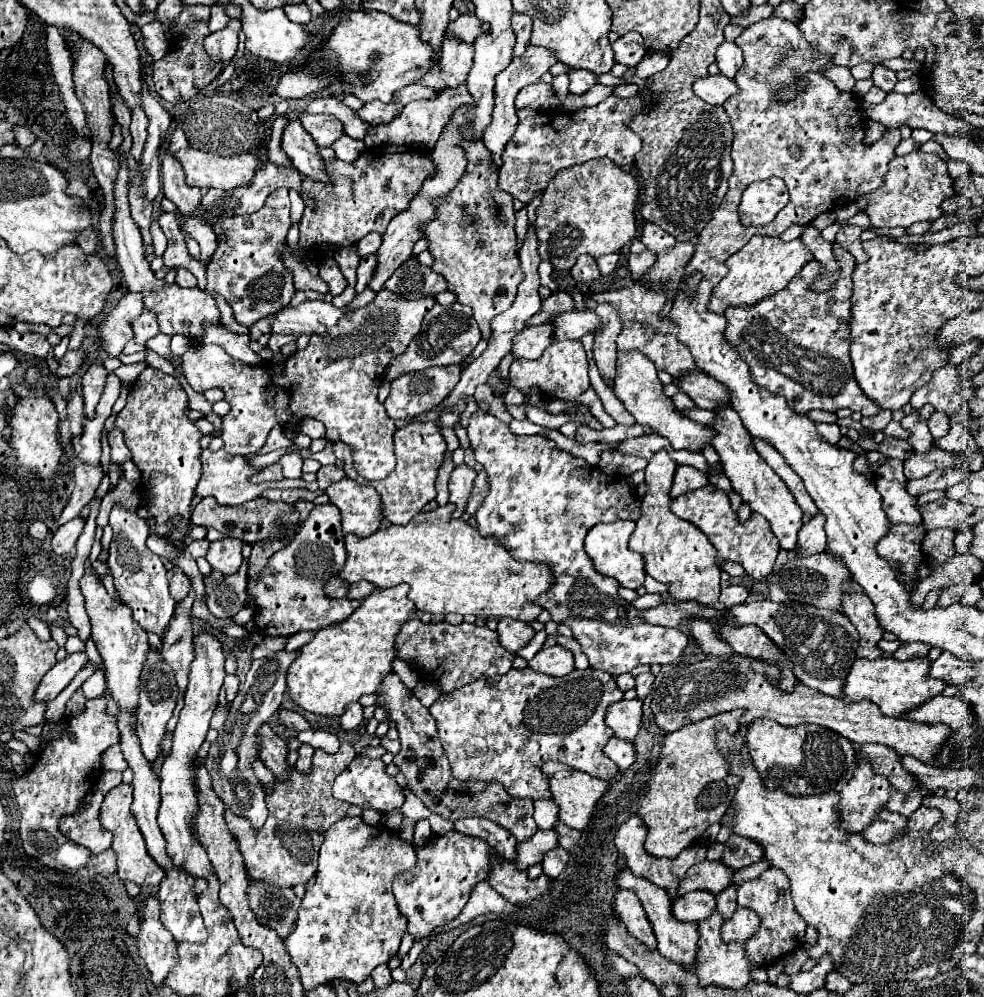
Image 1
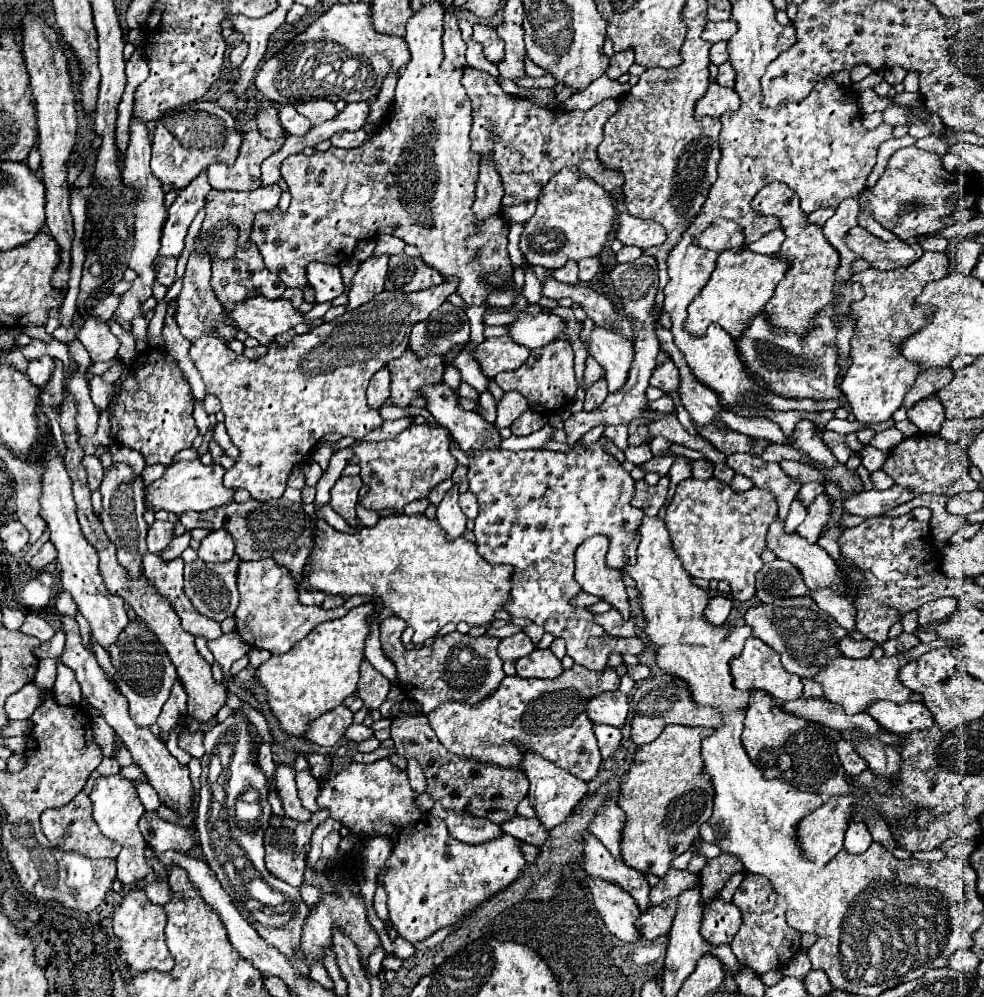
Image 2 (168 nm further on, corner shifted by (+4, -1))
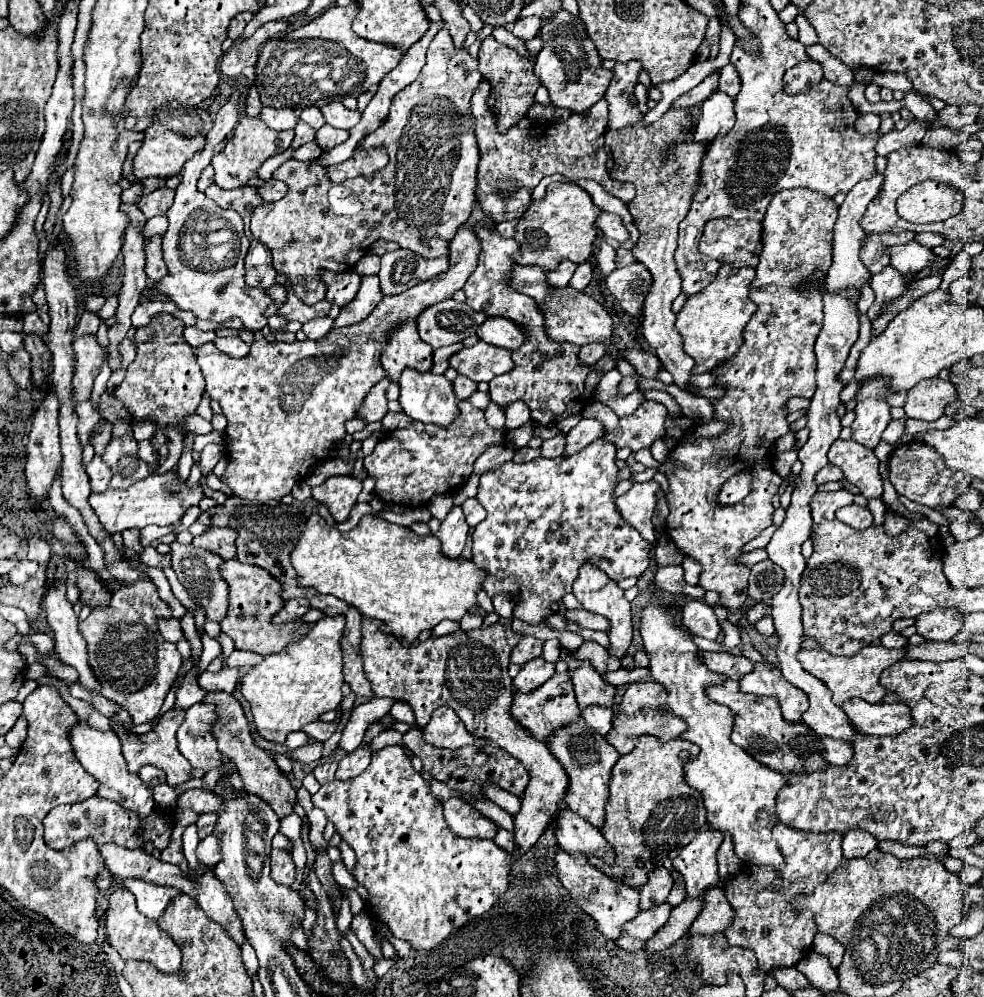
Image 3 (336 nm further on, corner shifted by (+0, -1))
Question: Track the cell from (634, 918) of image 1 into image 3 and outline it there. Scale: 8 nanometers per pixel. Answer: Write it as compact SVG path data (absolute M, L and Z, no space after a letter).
M557 850L555 866L559 880L565 886L565 890L569 890L573 902L581 906L581 910L585 910L585 914L589 914L595 920L597 930L601 930L603 936L611 940L617 938L621 934L621 926L639 914L639 890L629 888L619 880L607 878L603 872L589 866L583 854L569 854L565 850Z

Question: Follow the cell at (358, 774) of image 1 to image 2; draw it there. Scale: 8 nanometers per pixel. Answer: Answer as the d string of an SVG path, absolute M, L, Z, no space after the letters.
M387 758L371 764L349 762L329 778L317 796L321 808L329 808L331 818L349 826L355 834L385 834L393 842L391 858L379 874L387 890L387 908L399 936L409 942L429 938L435 930L457 922L491 894L511 884L525 868L521 844L509 834L485 844L465 844L455 840L441 818L415 808L417 794L407 782L407 774Z

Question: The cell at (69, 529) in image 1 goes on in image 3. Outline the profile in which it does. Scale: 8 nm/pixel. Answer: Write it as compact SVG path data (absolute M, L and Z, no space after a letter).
M21 560L11 572L9 572L9 582L11 584L25 584L33 574L37 572L37 562L31 560Z

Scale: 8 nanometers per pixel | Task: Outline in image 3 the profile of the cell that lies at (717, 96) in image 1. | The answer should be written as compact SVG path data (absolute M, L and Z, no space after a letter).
M715 92L701 106L701 118L695 124L695 142L711 144L717 136L725 136L735 124L733 98L723 92Z

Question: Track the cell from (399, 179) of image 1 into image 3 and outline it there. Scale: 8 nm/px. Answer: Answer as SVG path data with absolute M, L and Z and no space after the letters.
M441 28L429 44L427 62L421 70L421 76L393 98L385 124L361 142L361 146L387 148L389 164L385 168L339 184L327 178L327 168L293 158L273 172L273 178L279 178L287 184L287 194L279 202L265 202L253 210L251 234L255 240L261 240L269 246L275 270L287 274L295 294L305 304L317 304L325 298L325 282L321 280L323 270L343 272L355 268L359 258L363 258L363 254L369 252L369 246L379 238L393 240L401 248L409 248L425 258L449 254L449 242L453 240L457 228L469 218L475 204L479 146L475 140L475 122L469 102L481 80L477 58L469 56L469 52L463 48L457 50L447 28Z

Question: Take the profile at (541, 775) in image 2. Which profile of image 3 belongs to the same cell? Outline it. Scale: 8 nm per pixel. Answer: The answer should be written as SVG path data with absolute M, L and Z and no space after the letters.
M363 618L361 622L361 658L365 676L373 686L373 696L403 700L413 708L415 724L425 728L431 714L439 706L449 706L461 718L469 734L489 740L517 758L531 780L521 800L521 810L515 814L515 846L513 858L529 852L543 830L549 826L557 806L563 800L567 788L567 774L563 766L547 750L545 742L537 742L519 722L513 722L509 708L513 704L513 684L507 674L511 650L517 646L523 634L513 632L511 624L495 622L491 626L479 626L475 630L457 630L447 636L429 636L423 642L405 646L393 634L381 630L375 620Z

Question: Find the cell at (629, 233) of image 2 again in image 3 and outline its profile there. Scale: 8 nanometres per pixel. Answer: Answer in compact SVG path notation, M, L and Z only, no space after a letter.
M601 212L595 226L599 228L599 232L605 236L605 238L615 238L617 242L625 242L629 238L629 232L627 228L623 226L623 220L621 216L617 214L609 214L609 212Z

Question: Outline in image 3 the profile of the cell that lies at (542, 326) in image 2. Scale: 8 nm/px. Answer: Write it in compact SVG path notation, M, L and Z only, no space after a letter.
M487 318L477 328L477 336L479 336L479 340L489 342L491 346L499 346L499 348L507 348L507 350L515 350L517 346L521 346L527 340L523 330L505 318Z

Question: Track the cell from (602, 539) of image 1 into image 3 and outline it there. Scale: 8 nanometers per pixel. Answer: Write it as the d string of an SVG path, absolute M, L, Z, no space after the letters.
M583 564L583 568L579 570L579 578L575 580L573 584L573 596L579 600L579 604L587 610L587 612L593 612L593 614L599 614L599 616L605 616L609 620L609 646L607 646L607 652L611 656L617 656L617 658L623 658L629 644L631 644L631 632L633 632L633 626L631 626L631 610L629 610L629 602L627 598L623 596L623 590L617 586L617 582L609 580L609 576L597 568L593 568L591 564Z

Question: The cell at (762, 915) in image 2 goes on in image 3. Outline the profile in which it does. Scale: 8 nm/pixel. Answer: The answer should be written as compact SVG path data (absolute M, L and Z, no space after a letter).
M777 824L773 828L773 834L787 866L783 870L777 870L773 866L743 864L723 888L735 912L735 918L727 926L723 936L733 946L753 950L761 970L765 972L777 966L795 966L811 950L813 938L817 934L813 916L805 912L795 912L791 902L799 894L811 894L815 886L823 884L829 872L833 872L843 860L841 834L837 832L811 834Z

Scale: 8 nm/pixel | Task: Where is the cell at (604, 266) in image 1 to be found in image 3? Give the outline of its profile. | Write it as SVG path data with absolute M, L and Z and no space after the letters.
M589 262L581 264L581 266L575 270L573 278L569 280L569 286L581 292L581 290L583 290L583 288L585 288L585 286L591 282L591 274L593 274L593 268L591 268L591 264L589 264Z

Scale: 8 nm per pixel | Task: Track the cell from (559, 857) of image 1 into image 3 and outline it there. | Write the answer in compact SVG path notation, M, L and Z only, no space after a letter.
M497 830L497 834L495 834L495 838L493 838L493 842L497 844L497 846L501 846L503 850L507 850L507 852L513 852L515 850L515 846L513 846L513 832L509 832L509 830Z

